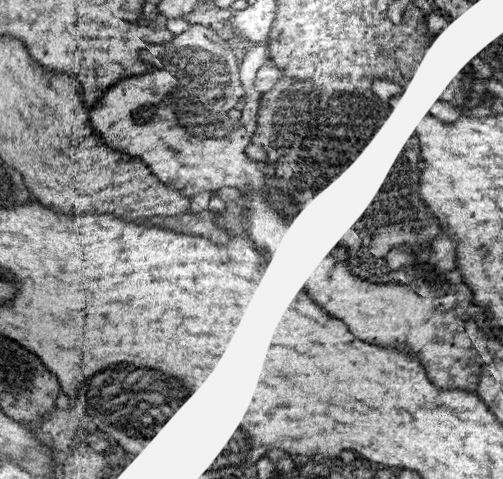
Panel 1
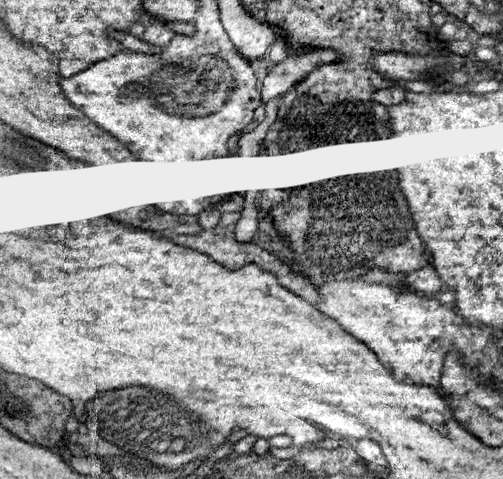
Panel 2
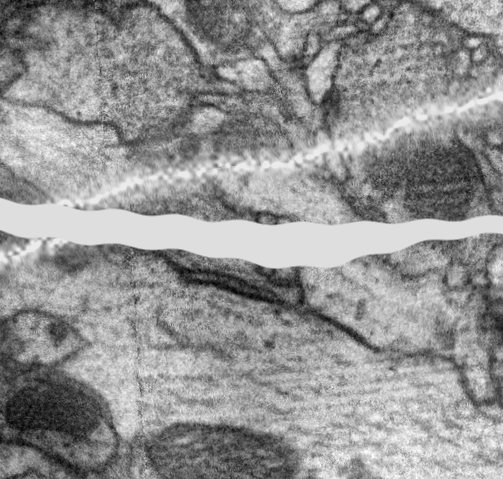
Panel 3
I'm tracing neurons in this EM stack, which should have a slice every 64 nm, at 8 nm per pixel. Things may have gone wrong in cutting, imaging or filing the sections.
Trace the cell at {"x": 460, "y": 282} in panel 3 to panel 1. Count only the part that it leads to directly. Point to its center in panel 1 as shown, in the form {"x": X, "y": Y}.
{"x": 398, "y": 261}

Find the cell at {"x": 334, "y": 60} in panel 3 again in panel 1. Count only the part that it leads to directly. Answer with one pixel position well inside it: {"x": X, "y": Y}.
{"x": 253, "y": 24}

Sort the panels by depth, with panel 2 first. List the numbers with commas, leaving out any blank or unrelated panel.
2, 1, 3

